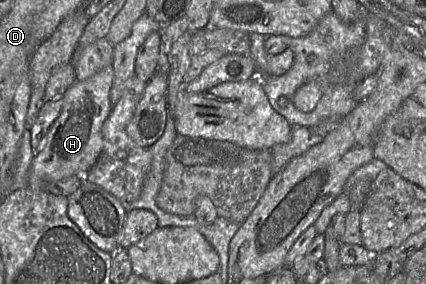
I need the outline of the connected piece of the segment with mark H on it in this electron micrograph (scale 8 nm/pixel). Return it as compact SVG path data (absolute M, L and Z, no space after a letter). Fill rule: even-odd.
M113 65L94 76L76 80L62 95L60 115L50 127L41 150L35 153L28 174L27 186L44 190L54 181L69 176L84 179L84 174L97 161L102 147L102 126L112 111L110 90L114 79Z

